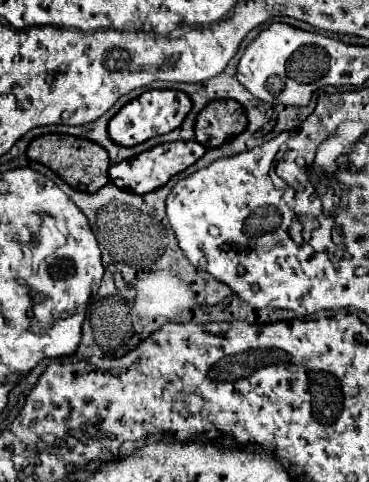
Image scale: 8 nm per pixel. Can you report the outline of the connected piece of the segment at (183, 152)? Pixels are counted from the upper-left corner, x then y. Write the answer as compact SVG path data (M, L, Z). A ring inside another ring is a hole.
M172 141L172 143L162 143L162 145L156 145L140 155L136 155L134 159L130 161L122 161L122 163L114 163L110 165L108 169L108 175L110 175L110 181L124 189L124 191L132 191L132 193L152 193L156 189L160 189L162 185L166 185L170 181L170 177L182 173L184 169L188 169L190 165L194 165L202 155L204 155L204 147L196 141Z

